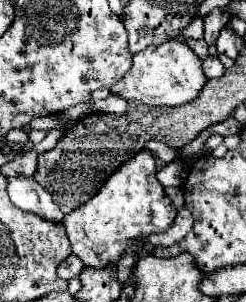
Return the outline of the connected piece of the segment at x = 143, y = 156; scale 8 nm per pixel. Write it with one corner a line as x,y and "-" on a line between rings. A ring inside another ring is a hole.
143,149
125,161
111,177
101,185
97,195
83,203
75,211
63,217
73,253
89,267
103,267
117,263
123,251
131,245
129,239
145,239
151,233
163,233
173,225
177,209
165,195
161,183
155,177
155,157

